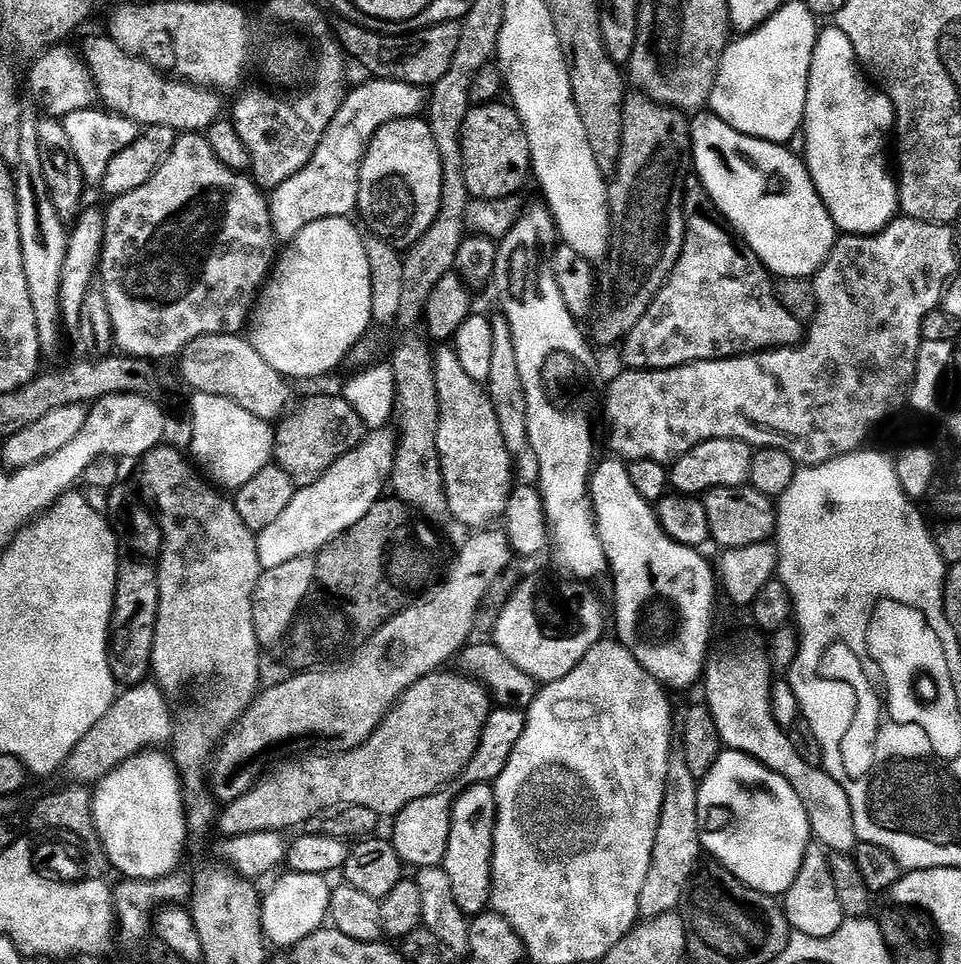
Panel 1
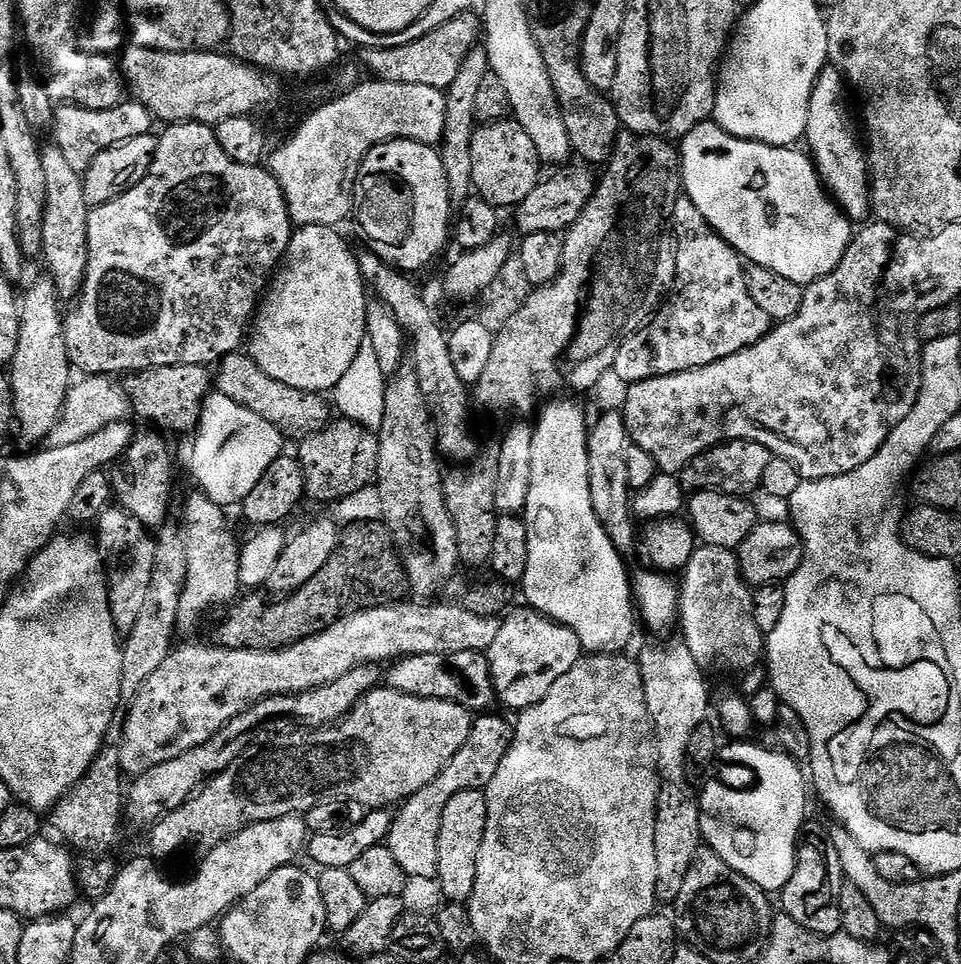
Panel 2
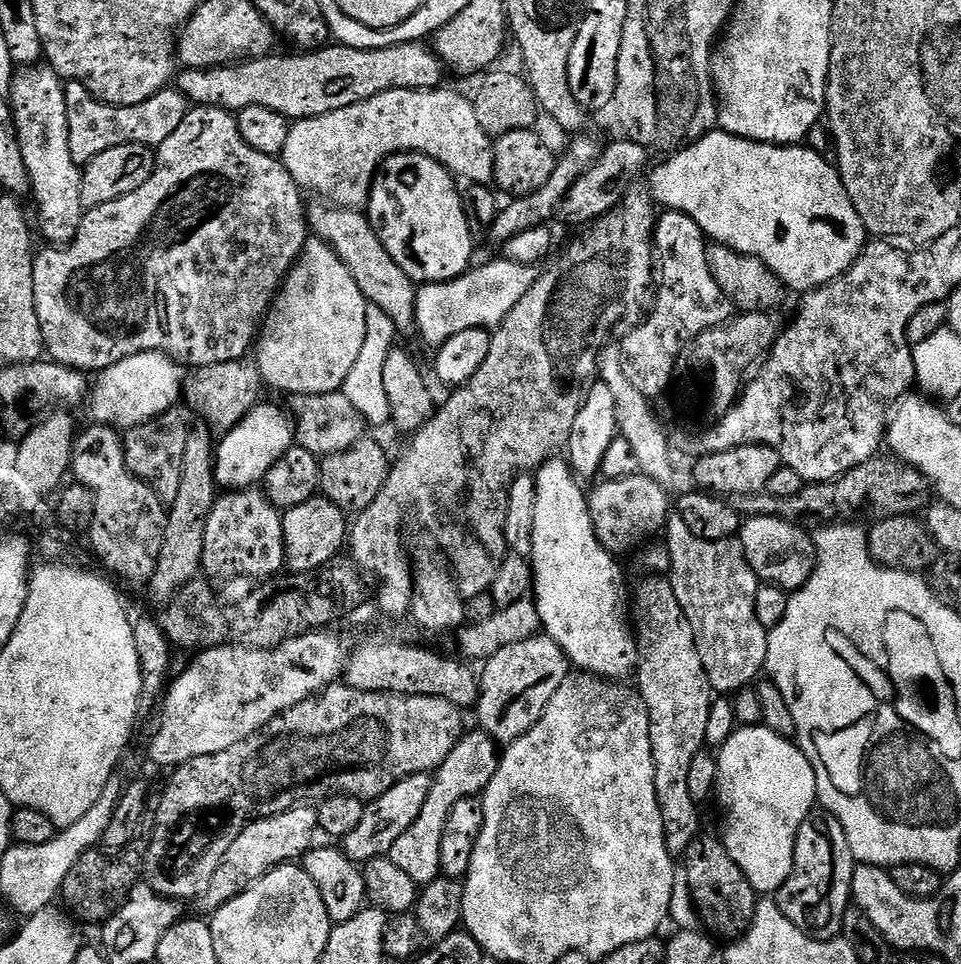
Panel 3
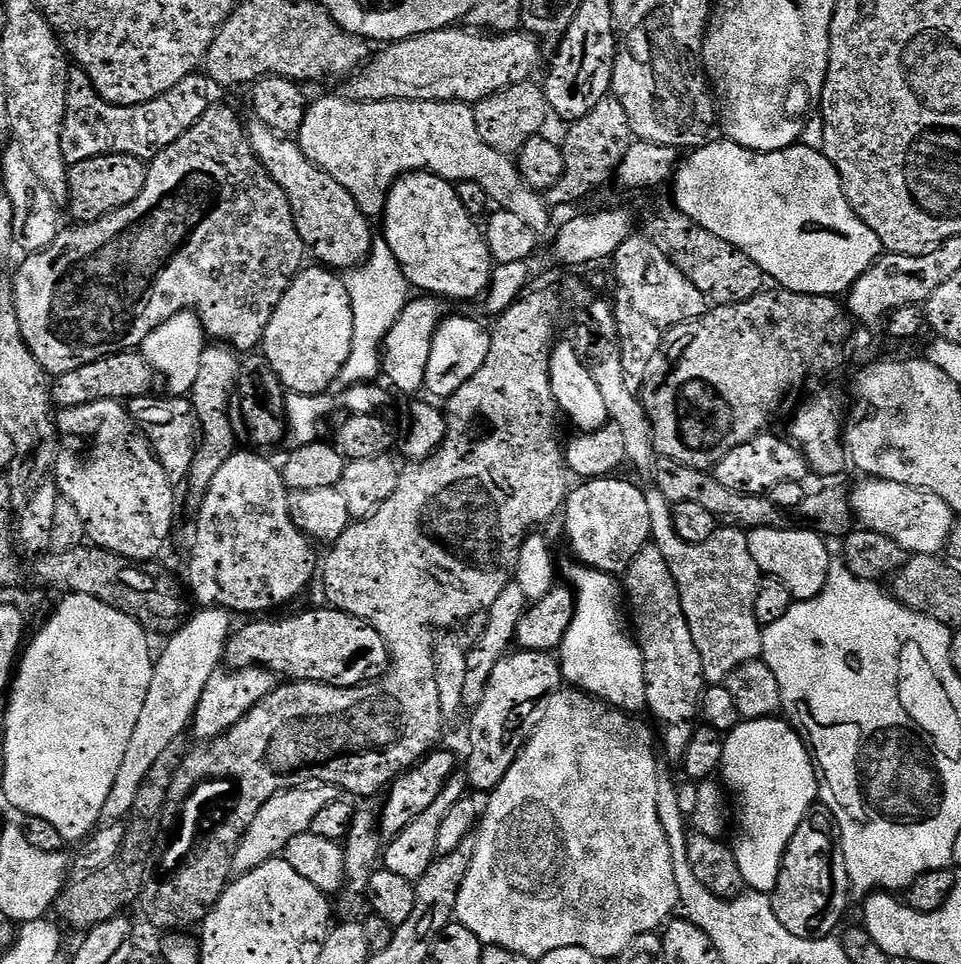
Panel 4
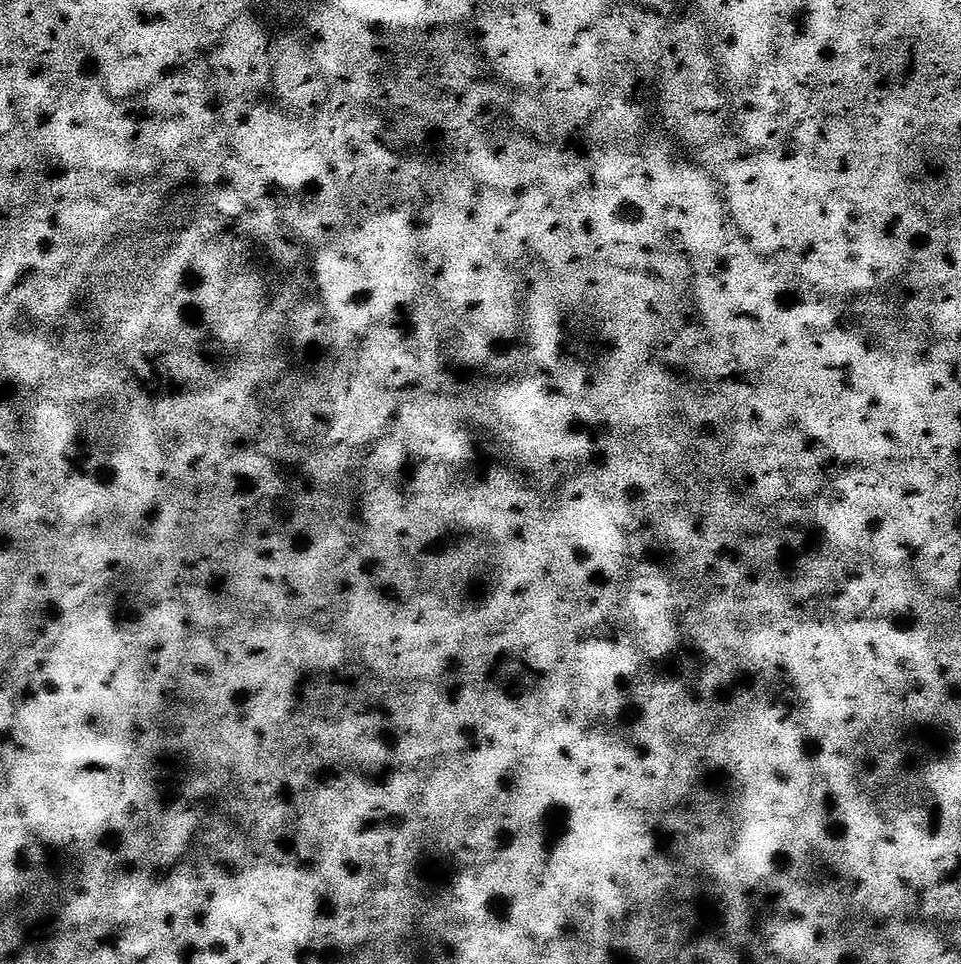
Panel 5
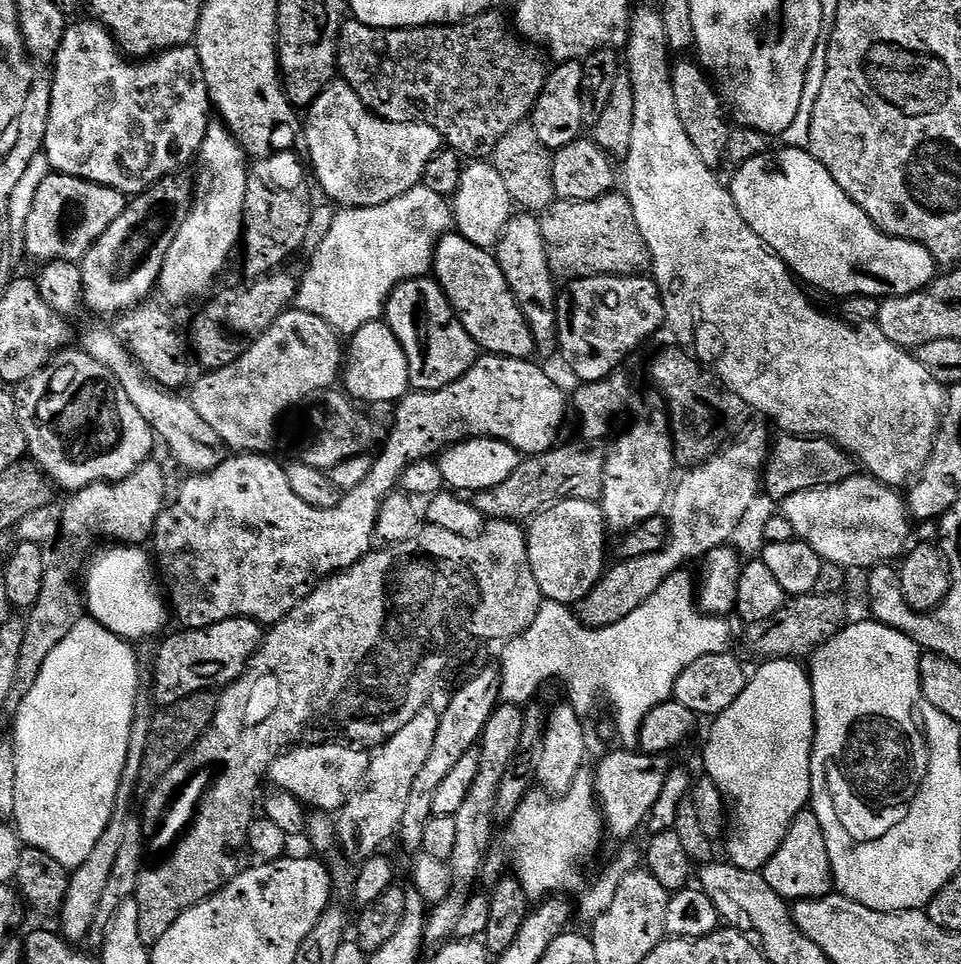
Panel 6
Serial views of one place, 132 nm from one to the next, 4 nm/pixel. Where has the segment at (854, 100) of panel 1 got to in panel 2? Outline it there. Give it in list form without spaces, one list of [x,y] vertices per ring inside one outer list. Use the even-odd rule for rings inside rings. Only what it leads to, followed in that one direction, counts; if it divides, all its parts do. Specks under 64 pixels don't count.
[[[835,66],[825,67],[810,98],[806,144],[812,147],[810,152],[814,157],[816,170],[840,211],[853,222],[864,222],[872,212],[870,165],[861,137],[859,140],[852,133],[852,120],[848,117],[847,106],[844,105],[844,88],[846,89],[846,84],[840,69]]]

